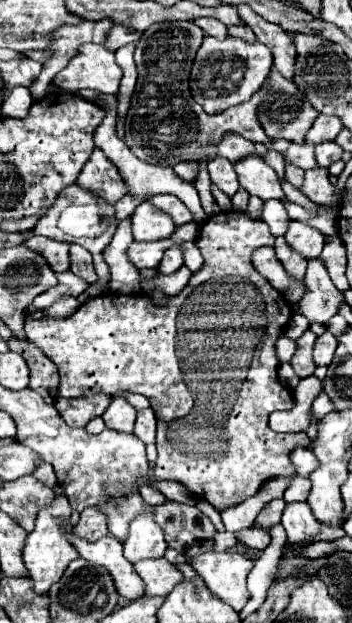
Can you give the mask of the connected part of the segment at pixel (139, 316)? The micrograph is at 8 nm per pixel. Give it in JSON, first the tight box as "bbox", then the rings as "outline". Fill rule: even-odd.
{"bbox":[24,212,310,512],"outline":[[[234,212],[234,214],[218,214],[212,220],[202,224],[200,236],[196,238],[196,246],[202,252],[204,264],[198,272],[192,274],[192,278],[188,280],[186,288],[178,294],[168,298],[166,304],[154,304],[152,298],[144,292],[138,294],[116,294],[116,292],[104,292],[88,302],[84,302],[72,316],[68,318],[40,318],[34,320],[32,316],[26,318],[24,330],[26,330],[26,338],[36,344],[44,356],[48,356],[58,372],[60,372],[60,384],[58,384],[58,396],[62,398],[74,398],[80,396],[82,392],[106,392],[106,394],[120,394],[120,392],[136,392],[142,394],[150,400],[150,406],[158,418],[158,436],[156,436],[156,446],[158,446],[158,460],[154,466],[154,478],[156,480],[176,480],[180,484],[184,484],[192,494],[196,494],[198,498],[208,500],[218,512],[230,508],[230,506],[238,506],[240,502],[244,502],[246,498],[254,496],[264,482],[276,478],[276,476],[292,476],[296,474],[296,468],[290,462],[290,452],[294,448],[308,448],[310,446],[310,438],[306,436],[306,432],[296,432],[296,434],[278,434],[272,432],[268,426],[268,416],[274,410],[292,410],[294,406],[294,398],[292,398],[292,390],[286,388],[280,380],[278,380],[278,358],[276,358],[276,348],[274,342],[282,336],[284,326],[288,324],[288,318],[292,318],[292,308],[290,304],[284,300],[284,296],[274,290],[252,266],[252,252],[260,246],[274,246],[274,236],[270,234],[266,222],[258,222],[258,220],[250,220],[246,214]]]}

